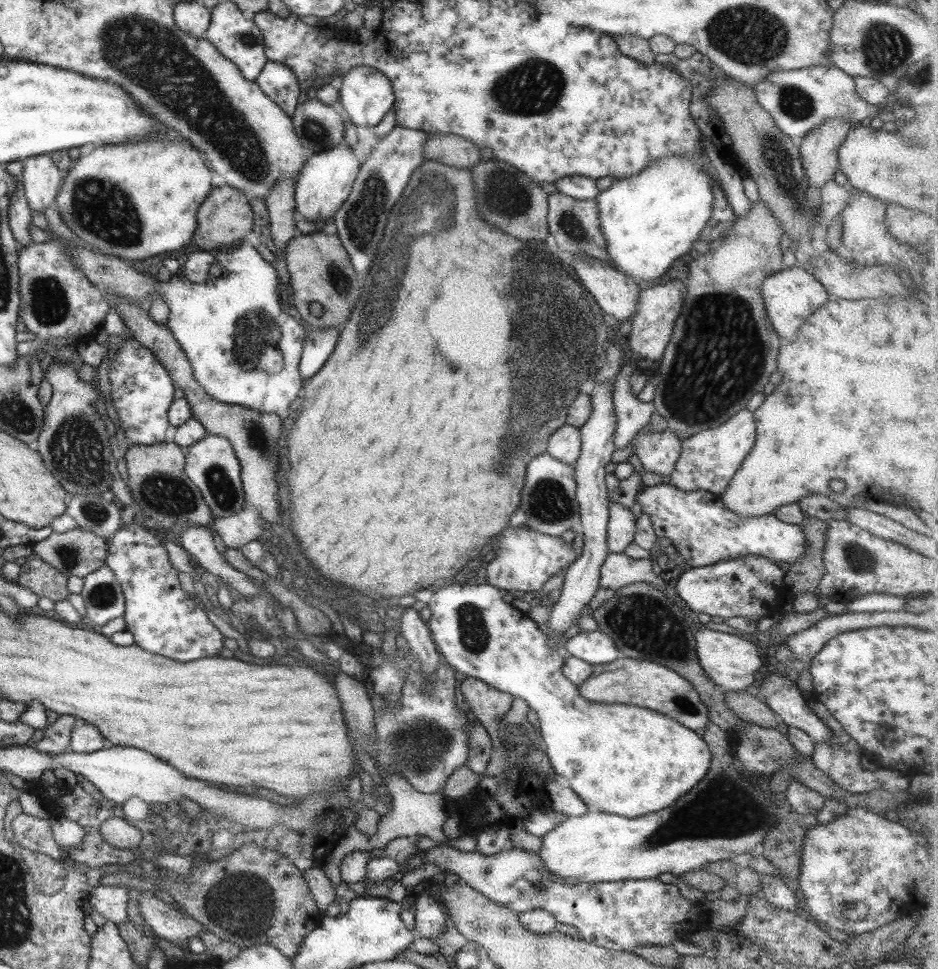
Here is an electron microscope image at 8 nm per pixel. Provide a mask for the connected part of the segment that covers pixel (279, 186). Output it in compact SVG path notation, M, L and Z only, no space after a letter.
M283 177L264 196L268 212L270 239L284 256L284 247L293 237L294 220L294 184L295 179Z

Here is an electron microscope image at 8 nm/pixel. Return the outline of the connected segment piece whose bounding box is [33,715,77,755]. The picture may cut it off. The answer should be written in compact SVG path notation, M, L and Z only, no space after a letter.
M58 715L55 721L47 726L42 738L33 747L42 753L56 755L68 748L72 728L76 726L74 716Z

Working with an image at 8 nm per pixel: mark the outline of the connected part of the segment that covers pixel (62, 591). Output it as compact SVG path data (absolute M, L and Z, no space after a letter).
M34 553L25 557L15 584L27 588L38 598L48 598L53 603L67 599L66 576L56 568L42 562Z

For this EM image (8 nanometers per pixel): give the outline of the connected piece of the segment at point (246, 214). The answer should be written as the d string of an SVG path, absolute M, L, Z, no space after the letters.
M221 186L213 188L207 196L207 200L197 210L197 230L193 234L193 244L201 250L217 249L223 251L241 242L243 236L252 231L254 214L245 196L238 189Z

